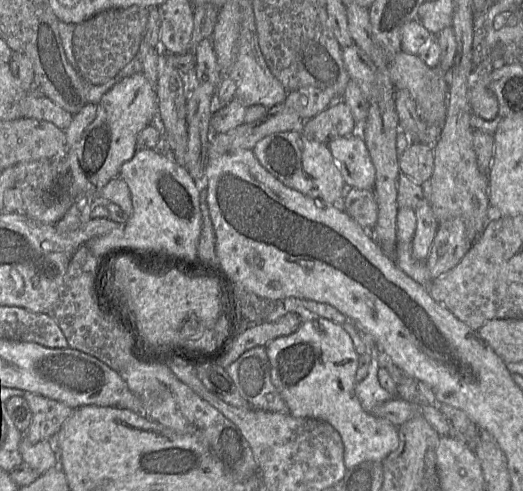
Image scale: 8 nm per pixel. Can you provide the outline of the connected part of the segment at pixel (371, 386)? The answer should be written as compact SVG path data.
M379 344L378 348L369 348L371 363L368 368L368 373L362 381L355 384L357 399L362 409L367 413L371 413L377 405L393 398L389 392L380 386L378 381L377 374L381 367L379 350L381 350Z

